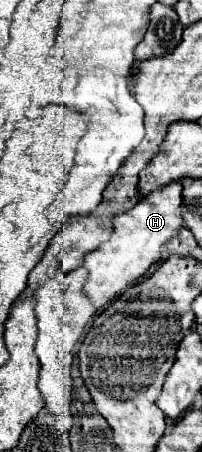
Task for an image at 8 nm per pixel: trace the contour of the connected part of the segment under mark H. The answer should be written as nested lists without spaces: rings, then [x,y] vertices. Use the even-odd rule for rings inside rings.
[[[171,183],[143,197],[135,207],[125,213],[119,213],[111,219],[113,233],[109,241],[101,243],[95,251],[85,255],[83,267],[89,271],[87,283],[83,285],[83,293],[91,299],[91,303],[101,311],[105,305],[121,297],[127,287],[131,287],[137,279],[141,279],[151,265],[161,261],[161,247],[177,235],[183,219],[183,197],[181,185]]]

